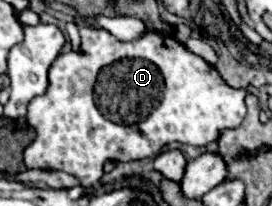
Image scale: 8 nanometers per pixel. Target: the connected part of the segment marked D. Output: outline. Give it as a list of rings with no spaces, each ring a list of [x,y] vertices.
[[[79,27],[80,36],[82,36],[82,52],[62,52],[50,66],[48,70],[48,88],[42,96],[36,96],[30,104],[28,104],[28,124],[36,130],[36,140],[24,150],[24,164],[26,168],[38,168],[38,170],[64,170],[72,176],[76,176],[84,188],[92,188],[94,184],[100,182],[104,170],[104,162],[106,160],[120,160],[120,162],[130,162],[130,160],[142,160],[148,156],[154,156],[162,150],[164,144],[168,142],[184,142],[184,144],[192,144],[192,146],[206,146],[210,142],[216,142],[220,130],[226,128],[238,128],[246,116],[246,104],[244,104],[244,96],[246,90],[236,90],[230,88],[222,76],[218,76],[218,70],[210,64],[206,64],[200,56],[194,56],[188,48],[184,48],[180,42],[174,40],[174,36],[170,34],[162,34],[162,32],[146,32],[144,36],[140,36],[138,40],[132,42],[120,42],[116,40],[110,32],[102,30],[102,28]]]

